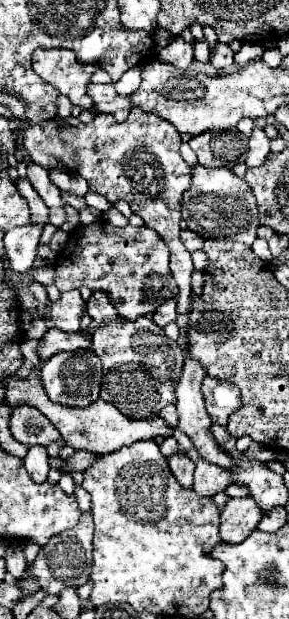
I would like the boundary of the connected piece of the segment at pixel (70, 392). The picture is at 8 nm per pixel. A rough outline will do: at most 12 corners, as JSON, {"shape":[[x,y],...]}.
{"shape":[[94,351],[58,353],[42,363],[46,395],[88,407],[100,395]]}

